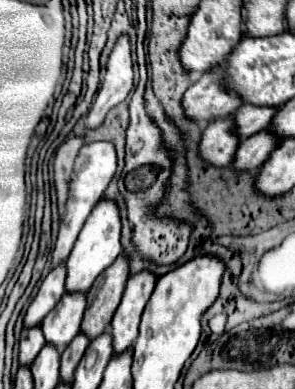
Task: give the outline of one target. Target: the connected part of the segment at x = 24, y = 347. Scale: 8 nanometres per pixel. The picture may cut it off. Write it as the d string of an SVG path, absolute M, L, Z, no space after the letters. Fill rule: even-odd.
M39 327L33 329L23 329L19 337L19 361L25 367L31 367L35 357L39 355L41 347L45 345L45 337Z

